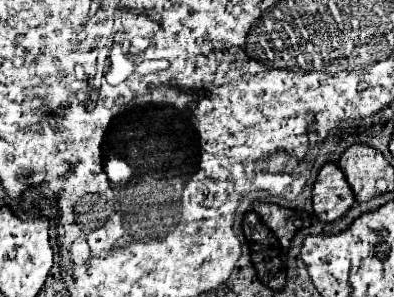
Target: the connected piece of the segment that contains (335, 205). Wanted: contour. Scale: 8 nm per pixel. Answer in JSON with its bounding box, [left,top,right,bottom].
[313,162,353,222]

